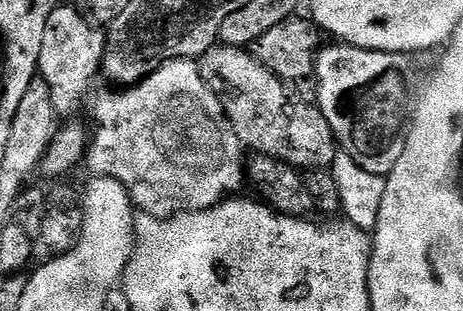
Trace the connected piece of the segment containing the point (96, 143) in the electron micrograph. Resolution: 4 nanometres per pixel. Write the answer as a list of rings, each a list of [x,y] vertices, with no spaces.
[[[181,57],[178,61],[165,61],[153,73],[138,81],[136,85],[122,88],[117,93],[105,93],[93,105],[93,117],[97,120],[97,130],[91,133],[91,140],[87,145],[87,166],[90,174],[98,177],[110,177],[119,183],[129,192],[129,197],[133,200],[134,206],[141,213],[146,213],[152,217],[166,218],[174,217],[180,213],[190,213],[191,211],[203,211],[226,200],[230,195],[237,195],[242,192],[241,188],[247,185],[247,150],[242,145],[239,135],[235,135],[235,127],[231,127],[231,119],[223,111],[223,103],[207,87],[207,83],[201,74],[200,64],[196,60],[188,57]]]

